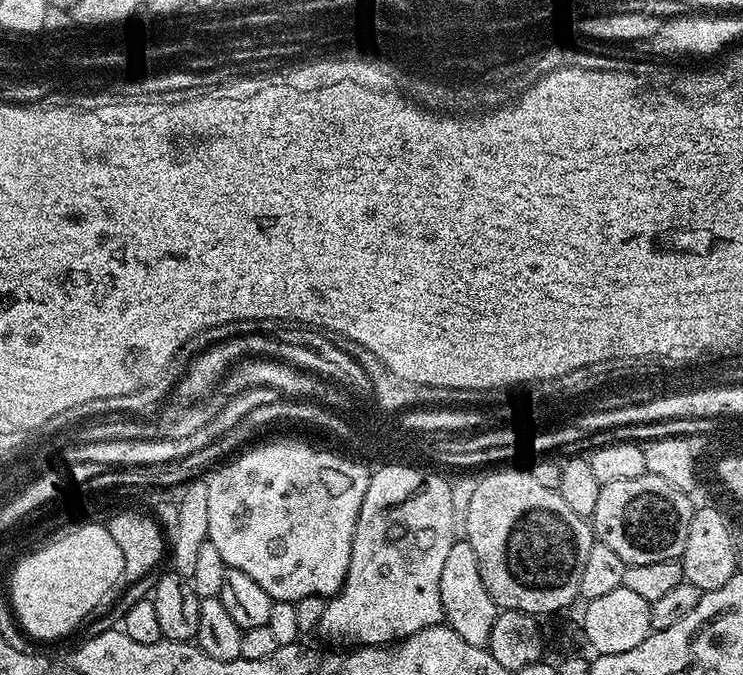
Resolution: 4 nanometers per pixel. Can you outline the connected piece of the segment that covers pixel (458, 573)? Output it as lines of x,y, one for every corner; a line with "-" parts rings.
467,538
453,539
450,554
446,554
446,562
442,565
440,597
444,607
444,620
454,630
454,634
459,634
463,640
470,642
470,646
485,647
490,638
490,630
494,630
498,609
482,582
478,554
474,554
474,546
470,546

